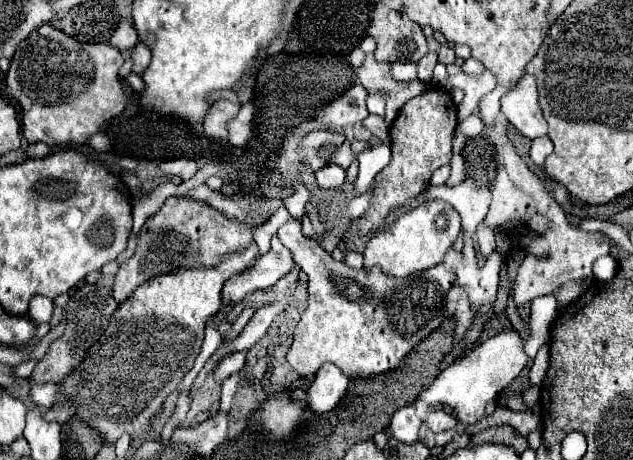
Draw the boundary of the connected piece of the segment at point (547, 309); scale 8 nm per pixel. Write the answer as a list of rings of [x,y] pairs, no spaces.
[[[538,296],[532,300],[532,308],[530,308],[530,336],[524,342],[524,352],[528,358],[534,358],[536,352],[540,350],[540,346],[544,346],[550,338],[548,334],[548,326],[552,324],[554,316],[556,316],[556,298],[550,296]]]

